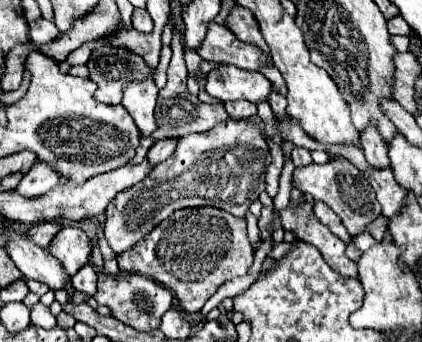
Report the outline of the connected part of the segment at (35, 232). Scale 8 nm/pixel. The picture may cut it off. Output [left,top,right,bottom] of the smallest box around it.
[27,222,61,246]

